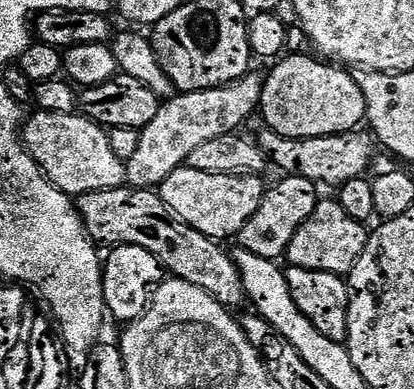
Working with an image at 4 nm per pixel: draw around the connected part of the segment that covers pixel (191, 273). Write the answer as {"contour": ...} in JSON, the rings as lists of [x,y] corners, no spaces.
{"contour":[[[123,185],[107,191],[93,191],[87,195],[77,196],[76,206],[86,232],[95,244],[140,245],[140,249],[148,249],[162,262],[163,268],[173,278],[183,279],[220,301],[227,309],[235,309],[246,299],[246,290],[238,267],[234,264],[234,256],[216,239],[208,238],[204,233],[192,229],[154,189],[135,189]]]}

